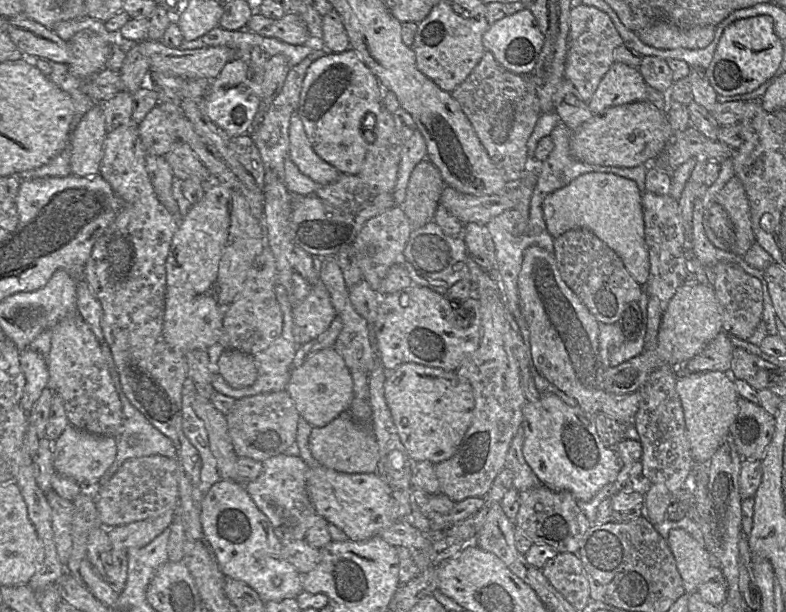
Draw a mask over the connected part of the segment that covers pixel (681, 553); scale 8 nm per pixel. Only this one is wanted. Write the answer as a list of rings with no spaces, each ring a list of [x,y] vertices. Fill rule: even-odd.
[[[671,529],[666,541],[682,578],[685,594],[697,591],[713,565],[710,553],[683,529]]]

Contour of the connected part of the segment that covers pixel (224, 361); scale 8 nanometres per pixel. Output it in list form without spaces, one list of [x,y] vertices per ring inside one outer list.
[[[225,349],[217,362],[218,374],[234,389],[251,386],[257,377],[253,356],[237,350]]]

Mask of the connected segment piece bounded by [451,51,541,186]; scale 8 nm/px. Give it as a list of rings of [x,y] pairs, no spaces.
[[[485,51],[469,76],[451,95],[471,122],[491,160],[503,171],[507,183],[514,186],[526,173],[528,166],[533,165],[533,160],[528,156],[527,140],[541,115],[534,77],[508,71],[496,61],[491,52]]]

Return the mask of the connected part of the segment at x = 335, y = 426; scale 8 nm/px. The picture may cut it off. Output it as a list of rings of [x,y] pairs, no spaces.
[[[349,412],[320,428],[313,428],[309,436],[309,449],[319,465],[349,474],[376,473],[379,462],[379,446],[372,429],[357,422]]]

